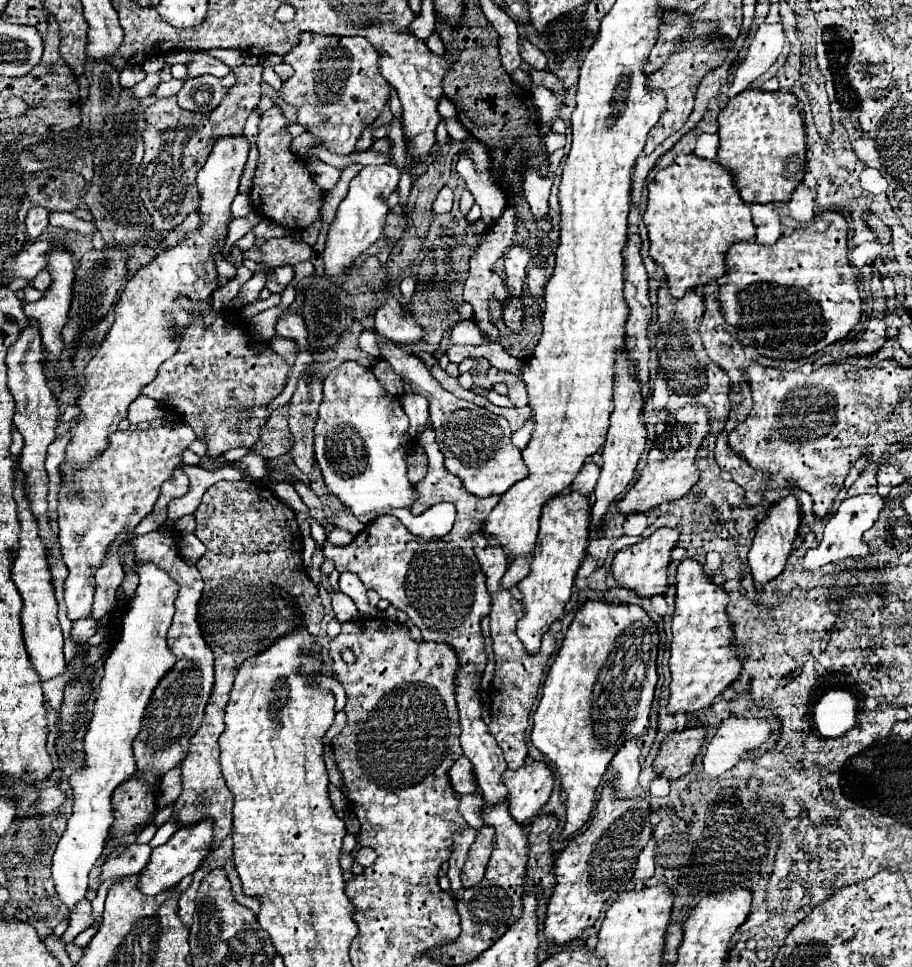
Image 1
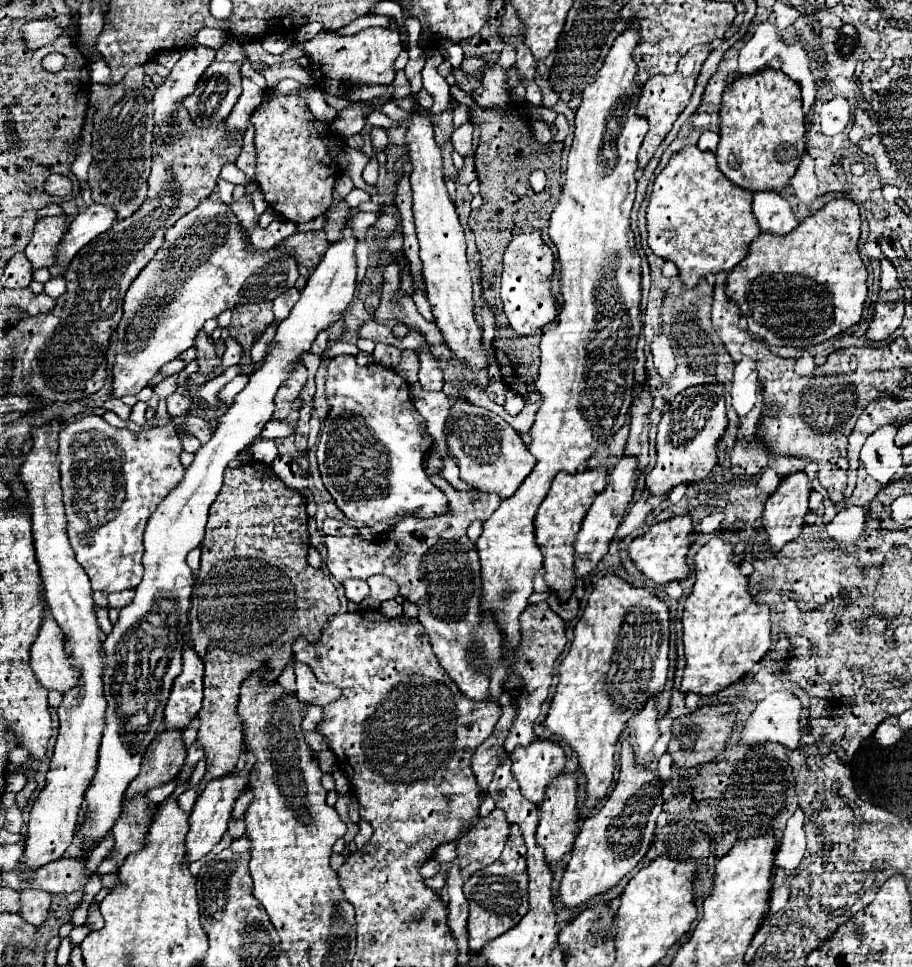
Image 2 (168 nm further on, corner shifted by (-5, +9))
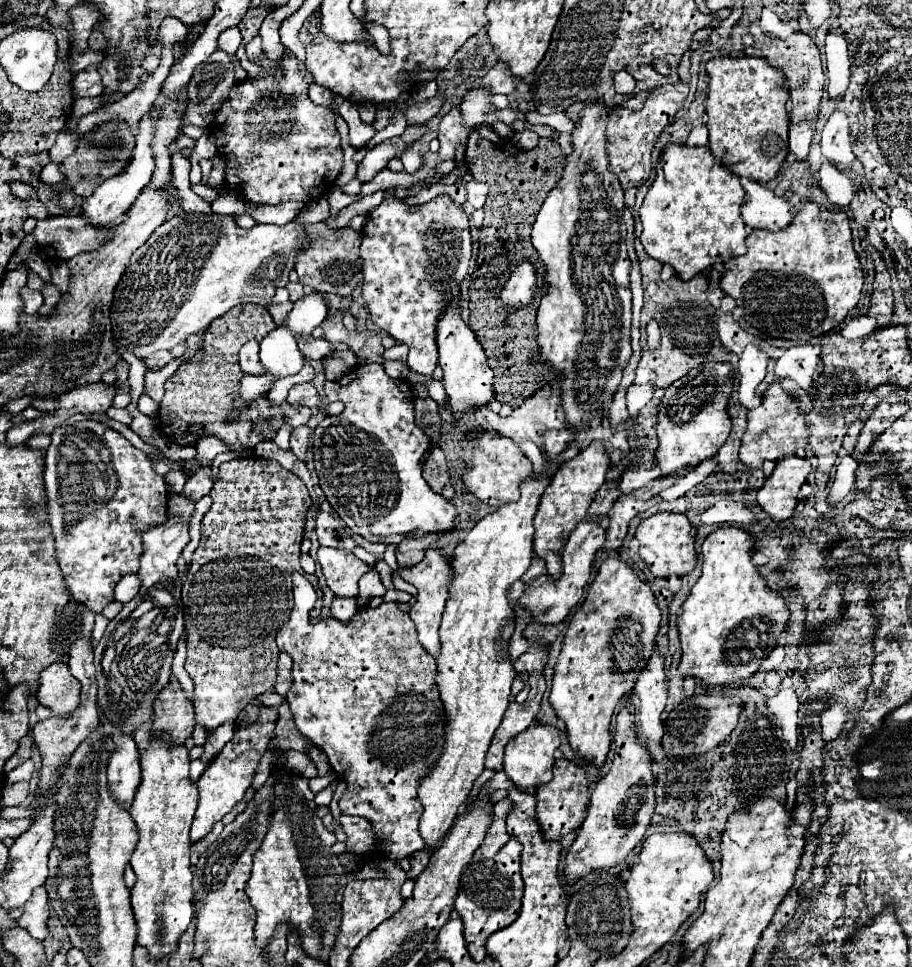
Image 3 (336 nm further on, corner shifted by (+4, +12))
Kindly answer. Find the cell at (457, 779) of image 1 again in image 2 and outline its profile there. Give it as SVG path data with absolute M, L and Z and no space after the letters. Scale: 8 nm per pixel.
M501 716L493 734L477 748L475 758L471 758L471 768L473 768L473 774L475 774L481 790L487 790L489 782L493 780L495 768L501 764L499 756L505 752L503 742L507 738L507 730L511 728L513 720L515 720L515 716L509 716L509 718Z

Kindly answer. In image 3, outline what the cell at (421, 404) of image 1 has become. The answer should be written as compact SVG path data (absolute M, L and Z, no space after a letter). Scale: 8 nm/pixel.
M386 195L384 201L368 215L368 221L362 231L362 297L366 301L372 323L376 323L384 333L392 335L400 343L408 345L408 367L416 373L430 375L438 365L436 351L436 321L440 311L448 305L448 301L458 299L460 283L466 275L468 261L472 255L472 241L468 229L468 215L460 205L454 205L448 195L440 195L430 203L424 203L416 213L408 213L404 201Z

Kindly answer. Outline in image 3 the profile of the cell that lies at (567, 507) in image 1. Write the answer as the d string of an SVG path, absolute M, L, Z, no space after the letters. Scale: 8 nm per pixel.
M592 441L584 451L580 451L574 459L560 465L560 469L554 473L550 485L542 493L538 511L532 519L534 525L534 553L544 559L548 573L558 579L560 577L560 563L562 563L562 549L566 545L566 539L570 531L576 527L580 519L586 517L588 507L598 493L600 485L604 483L604 473L610 465L610 457L602 445L602 441Z

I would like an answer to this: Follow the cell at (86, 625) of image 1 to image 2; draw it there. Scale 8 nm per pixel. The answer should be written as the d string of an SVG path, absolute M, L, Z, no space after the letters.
M123 590L119 594L109 594L109 608L117 608L117 610L125 608L133 600L133 596L135 596L135 590Z

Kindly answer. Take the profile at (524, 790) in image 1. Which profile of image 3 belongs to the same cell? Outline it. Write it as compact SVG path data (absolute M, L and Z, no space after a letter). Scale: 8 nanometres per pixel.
M530 725L528 729L520 731L514 735L506 749L504 749L504 771L508 779L518 787L518 789L528 789L528 787L538 787L544 785L552 779L552 767L554 767L554 751L560 747L560 737L558 729L552 725Z

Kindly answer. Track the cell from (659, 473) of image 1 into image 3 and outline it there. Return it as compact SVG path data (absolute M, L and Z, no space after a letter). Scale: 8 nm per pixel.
M710 361L692 369L666 389L658 411L658 449L654 451L654 459L662 475L694 467L706 459L712 459L720 451L732 429L730 417L726 413L732 381L734 371L730 363Z

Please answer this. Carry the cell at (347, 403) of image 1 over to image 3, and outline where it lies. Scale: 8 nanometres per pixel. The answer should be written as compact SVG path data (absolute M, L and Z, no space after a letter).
M374 363L374 365L358 365L356 369L352 369L350 373L346 373L344 377L340 377L338 381L326 381L324 383L324 393L328 399L338 399L344 403L344 411L340 415L330 415L326 419L320 421L320 425L314 429L312 437L314 437L314 443L312 443L312 451L314 451L314 467L316 467L316 475L320 479L320 487L328 499L328 503L332 505L332 509L340 515L340 519L358 535L366 537L368 541L372 543L386 543L384 537L388 535L406 535L406 533L414 533L416 537L422 535L422 533L430 533L430 531L446 531L446 529L452 529L454 527L454 521L456 521L456 509L450 501L446 501L442 495L434 493L428 483L422 479L422 465L420 461L424 459L424 453L430 449L430 439L416 427L414 423L414 395L412 395L412 389L406 381L402 379L392 379L384 367L380 363Z

